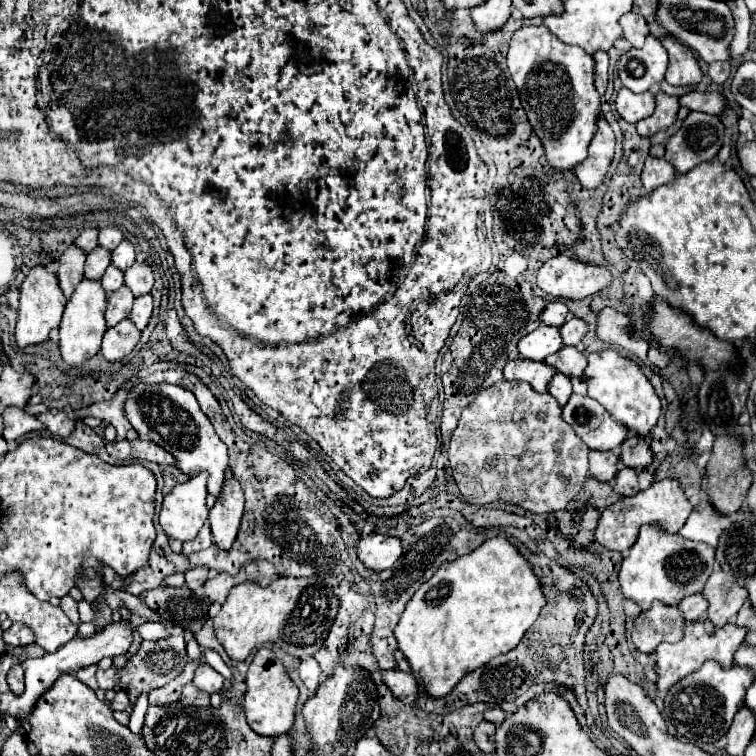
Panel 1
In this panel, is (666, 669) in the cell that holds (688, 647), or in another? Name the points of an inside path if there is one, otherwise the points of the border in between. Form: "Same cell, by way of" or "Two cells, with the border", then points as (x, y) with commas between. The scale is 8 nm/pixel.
Same cell, by way of (665, 663)

